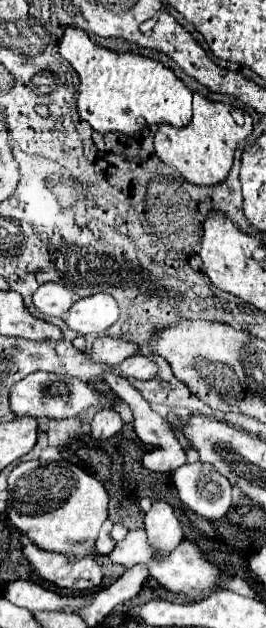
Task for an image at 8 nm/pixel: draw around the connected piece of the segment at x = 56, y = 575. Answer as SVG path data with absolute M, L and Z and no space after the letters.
M25 538L21 544L23 544L23 554L29 560L29 564L35 568L35 572L43 580L59 588L87 592L87 590L95 590L103 582L101 566L91 556L83 560L71 560L65 554L53 556L53 552L43 552Z

